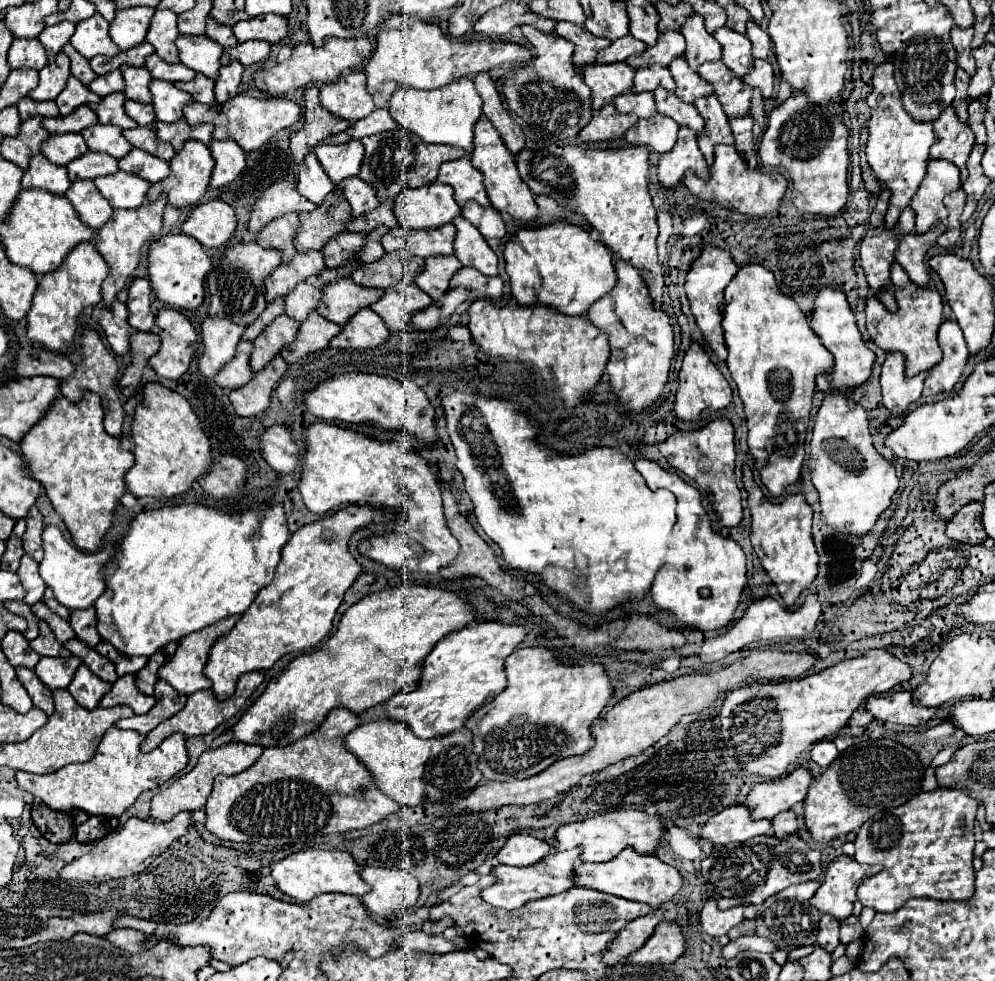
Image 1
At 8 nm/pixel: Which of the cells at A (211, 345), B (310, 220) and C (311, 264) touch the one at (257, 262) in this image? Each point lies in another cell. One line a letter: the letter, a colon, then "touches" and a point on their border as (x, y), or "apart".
A: touches (228, 318)
B: apart
C: touches (264, 279)

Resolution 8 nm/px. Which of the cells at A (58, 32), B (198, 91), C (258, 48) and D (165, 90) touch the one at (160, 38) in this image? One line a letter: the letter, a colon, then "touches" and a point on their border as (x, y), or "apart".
A: apart
B: apart
C: apart
D: apart

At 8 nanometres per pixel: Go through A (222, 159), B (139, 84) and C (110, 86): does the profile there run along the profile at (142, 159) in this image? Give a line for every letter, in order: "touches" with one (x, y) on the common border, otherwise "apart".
A: apart
B: apart
C: apart

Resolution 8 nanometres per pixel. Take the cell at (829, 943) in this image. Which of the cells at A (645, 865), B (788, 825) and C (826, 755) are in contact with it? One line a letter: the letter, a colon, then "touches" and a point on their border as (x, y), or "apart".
A: apart
B: apart
C: apart

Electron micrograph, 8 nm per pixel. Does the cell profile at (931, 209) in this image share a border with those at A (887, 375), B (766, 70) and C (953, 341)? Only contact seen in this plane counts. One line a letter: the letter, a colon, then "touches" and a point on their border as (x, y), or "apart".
A: apart
B: apart
C: apart

